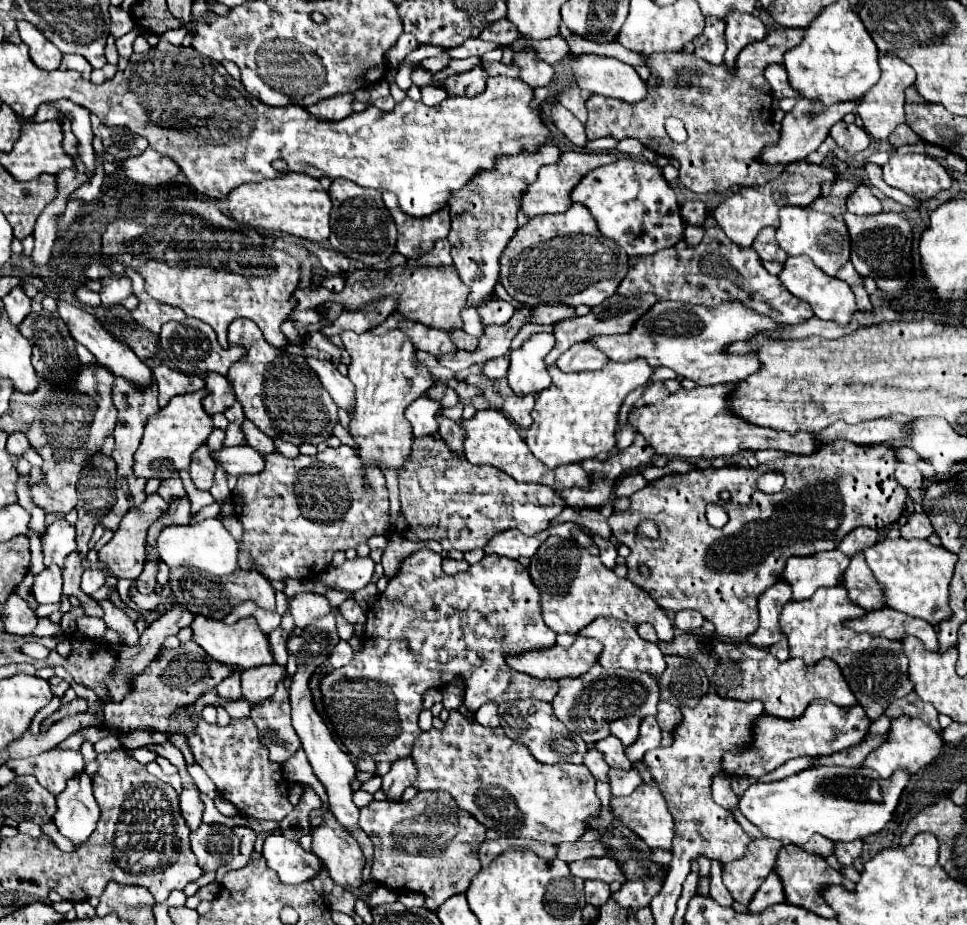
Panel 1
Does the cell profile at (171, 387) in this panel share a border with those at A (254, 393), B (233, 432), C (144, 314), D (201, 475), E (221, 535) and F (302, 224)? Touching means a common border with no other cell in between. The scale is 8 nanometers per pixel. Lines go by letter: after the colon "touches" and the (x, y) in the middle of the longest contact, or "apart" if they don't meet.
A: apart
B: apart
C: apart
D: apart
E: apart
F: apart

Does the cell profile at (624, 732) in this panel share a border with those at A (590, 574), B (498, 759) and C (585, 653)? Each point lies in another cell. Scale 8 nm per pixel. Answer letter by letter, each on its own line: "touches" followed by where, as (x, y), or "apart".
A: apart
B: apart
C: apart

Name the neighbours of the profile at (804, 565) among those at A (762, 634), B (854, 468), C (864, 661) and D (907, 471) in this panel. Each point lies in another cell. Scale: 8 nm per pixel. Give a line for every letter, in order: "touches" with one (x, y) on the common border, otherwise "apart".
A: touches (788, 584)
B: touches (804, 556)
C: touches (814, 592)
D: apart

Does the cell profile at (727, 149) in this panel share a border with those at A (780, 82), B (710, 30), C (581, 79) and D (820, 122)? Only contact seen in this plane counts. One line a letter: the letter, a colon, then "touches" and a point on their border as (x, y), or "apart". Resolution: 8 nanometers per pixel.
A: touches (767, 81)
B: touches (706, 60)
C: touches (624, 100)
D: touches (768, 147)

